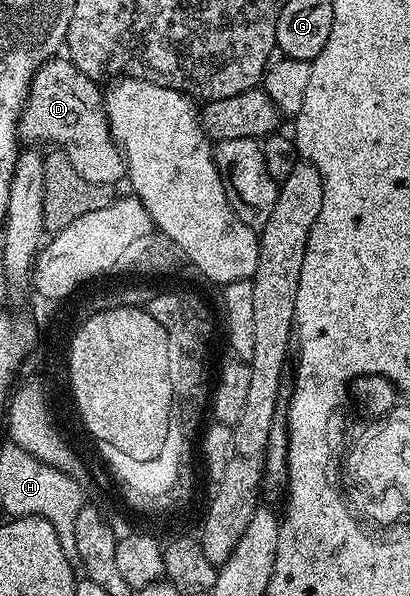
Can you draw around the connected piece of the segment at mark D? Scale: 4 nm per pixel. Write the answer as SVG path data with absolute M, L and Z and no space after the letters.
M55 57L39 69L30 85L26 108L18 119L18 133L23 140L35 139L38 143L54 142L72 161L72 169L95 185L123 182L126 175L126 156L110 135L106 120L104 95L99 84L76 69L66 57Z

